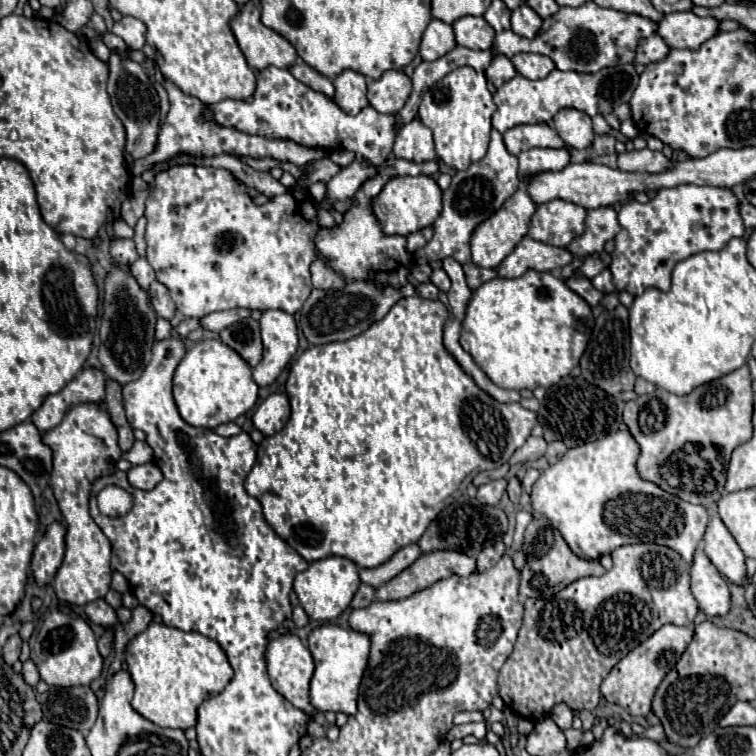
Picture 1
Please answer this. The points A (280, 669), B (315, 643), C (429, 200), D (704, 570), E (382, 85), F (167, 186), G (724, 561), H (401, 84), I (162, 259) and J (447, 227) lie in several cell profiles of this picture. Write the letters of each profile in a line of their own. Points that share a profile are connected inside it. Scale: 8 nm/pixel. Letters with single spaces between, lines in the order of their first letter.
A
B
C
D
E H
F I
G
J

